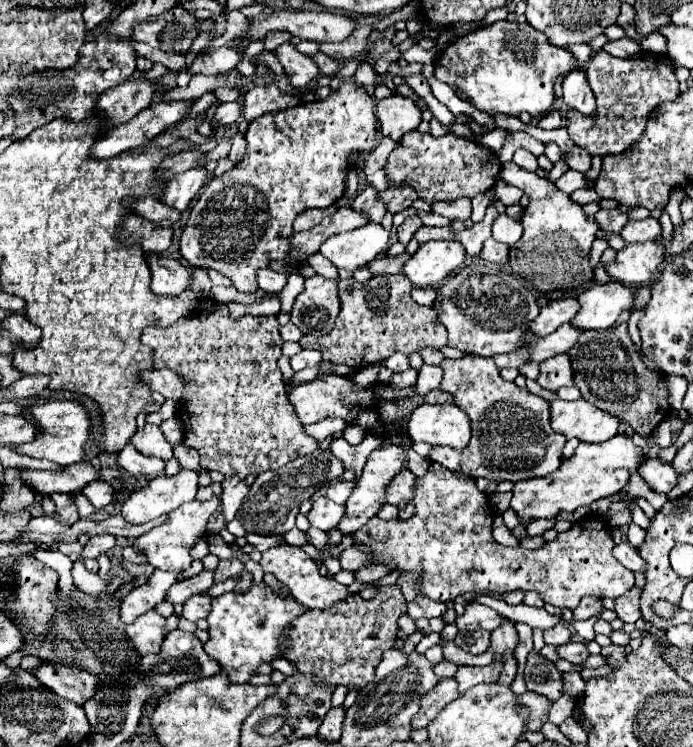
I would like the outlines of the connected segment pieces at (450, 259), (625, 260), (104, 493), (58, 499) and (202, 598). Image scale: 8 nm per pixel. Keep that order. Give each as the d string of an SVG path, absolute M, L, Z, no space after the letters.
M428 241L418 247L402 273L414 287L436 287L466 259L466 251L454 241Z
M654 241L626 245L616 253L612 263L606 263L604 269L610 281L622 285L636 285L650 281L658 267L662 265L662 247L656 247Z
M92 481L82 489L82 495L86 495L96 509L102 509L112 501L114 489L106 481Z
M62 493L62 495L52 495L52 501L56 505L56 515L64 525L74 525L80 519L74 505L74 497Z
M192 595L186 603L184 603L184 611L182 615L188 621L198 621L198 619L206 619L212 611L212 601L206 599L206 595Z

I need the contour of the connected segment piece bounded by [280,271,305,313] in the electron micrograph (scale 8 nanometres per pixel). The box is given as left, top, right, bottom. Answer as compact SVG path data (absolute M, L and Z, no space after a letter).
M293 271L288 277L288 283L284 285L284 289L280 291L280 299L282 299L282 311L290 313L294 299L304 291L304 277L297 271Z

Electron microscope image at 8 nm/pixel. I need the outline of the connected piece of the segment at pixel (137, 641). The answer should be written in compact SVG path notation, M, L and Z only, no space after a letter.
M148 611L126 627L126 635L140 655L160 653L160 645L164 639L164 625L166 619L162 615L158 615L156 611Z

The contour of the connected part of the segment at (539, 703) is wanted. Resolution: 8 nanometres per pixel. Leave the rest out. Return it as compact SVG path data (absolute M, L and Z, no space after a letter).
M526 691L516 701L518 701L518 705L528 709L528 719L526 719L526 729L524 731L538 731L548 721L550 701L542 699L542 695L534 695L532 691Z

